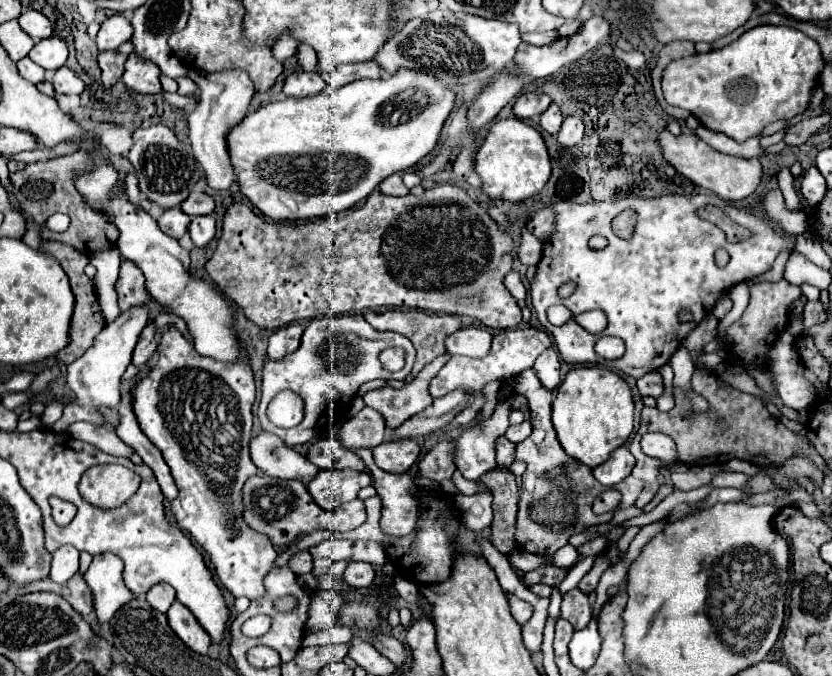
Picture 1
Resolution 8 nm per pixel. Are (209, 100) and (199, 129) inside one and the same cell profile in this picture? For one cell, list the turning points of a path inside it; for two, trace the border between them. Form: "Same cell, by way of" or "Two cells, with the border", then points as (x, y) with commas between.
Same cell, by way of (205, 114)

